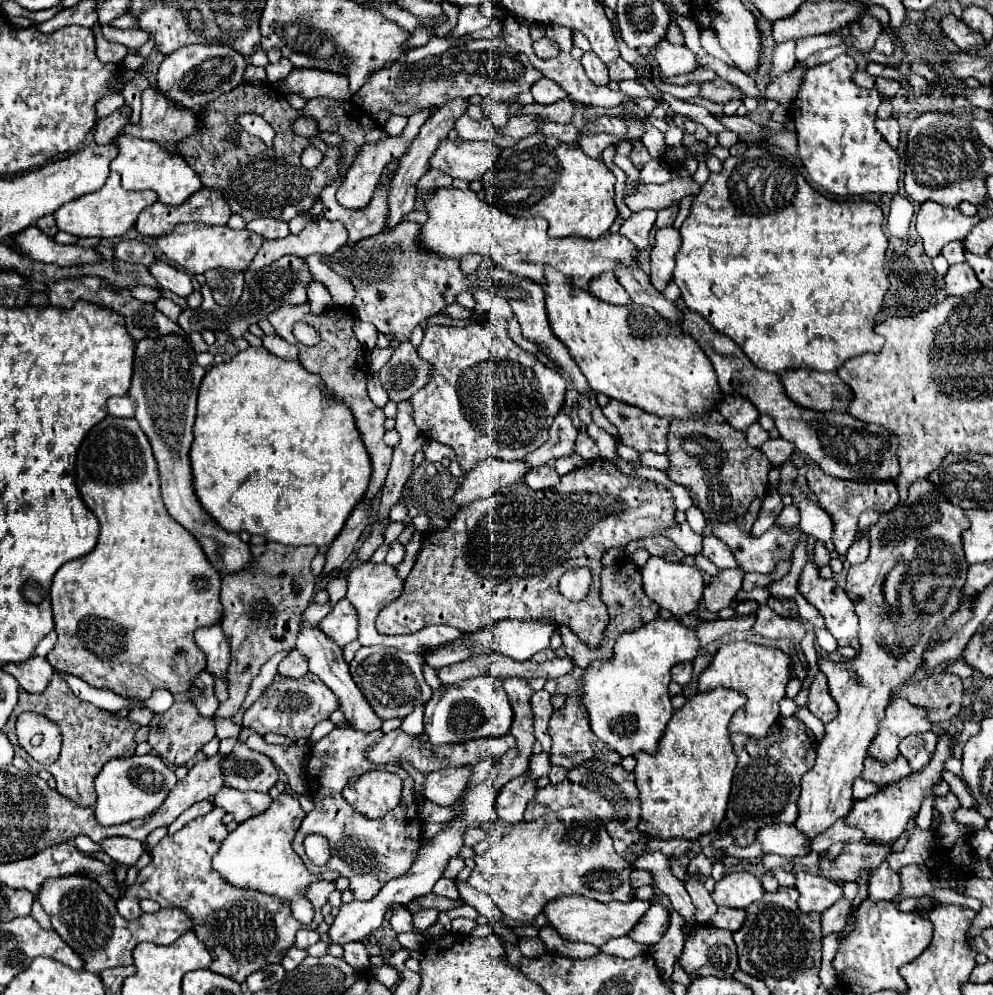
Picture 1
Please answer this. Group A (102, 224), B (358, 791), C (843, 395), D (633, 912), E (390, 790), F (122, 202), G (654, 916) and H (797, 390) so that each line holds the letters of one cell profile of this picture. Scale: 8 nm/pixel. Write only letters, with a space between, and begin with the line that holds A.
A F
B E
C H
D
G

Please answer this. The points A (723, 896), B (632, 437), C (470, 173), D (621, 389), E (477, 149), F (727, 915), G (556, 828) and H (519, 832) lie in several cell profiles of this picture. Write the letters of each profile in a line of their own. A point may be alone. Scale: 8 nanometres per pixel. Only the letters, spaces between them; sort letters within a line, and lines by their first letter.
A
B
C E
D
F
G H

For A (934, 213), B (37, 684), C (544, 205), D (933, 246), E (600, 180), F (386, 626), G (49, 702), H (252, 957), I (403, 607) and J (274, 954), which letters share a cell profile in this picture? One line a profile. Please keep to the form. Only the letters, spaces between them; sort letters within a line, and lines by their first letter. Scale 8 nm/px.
A D
B
C E
F I
G
H J

